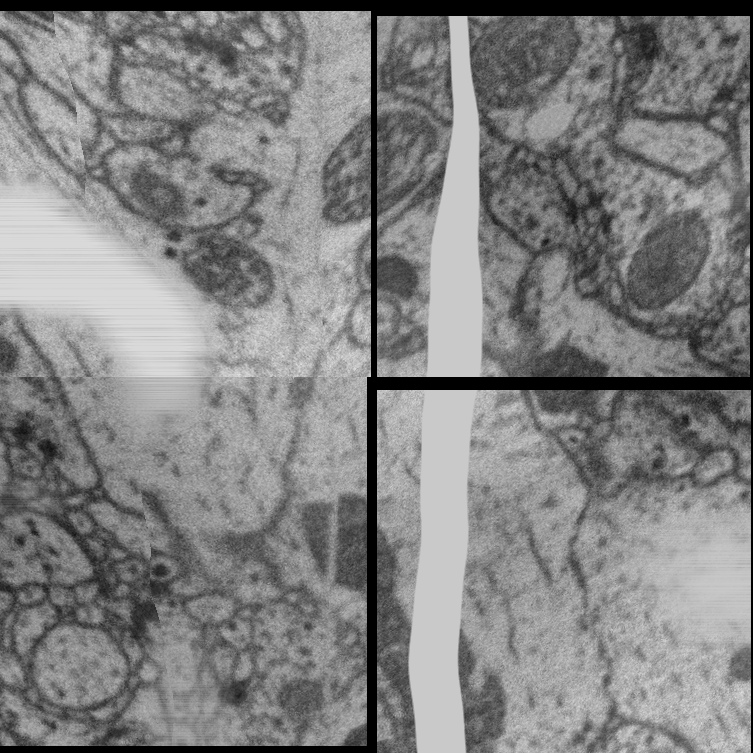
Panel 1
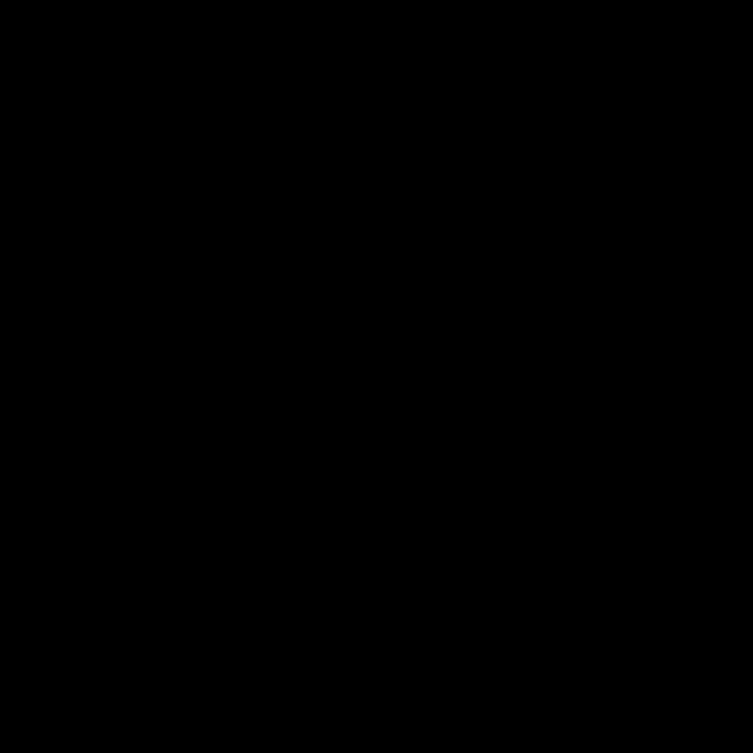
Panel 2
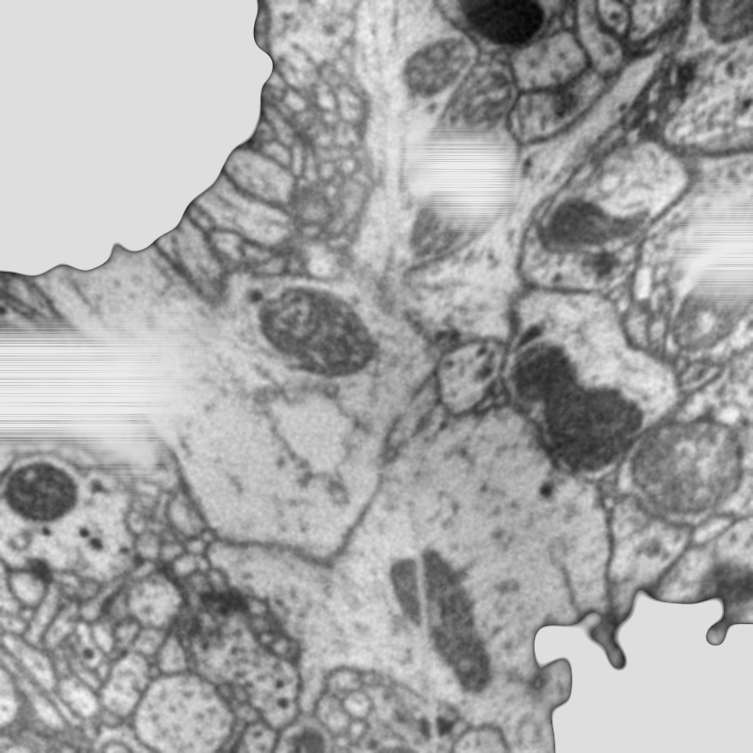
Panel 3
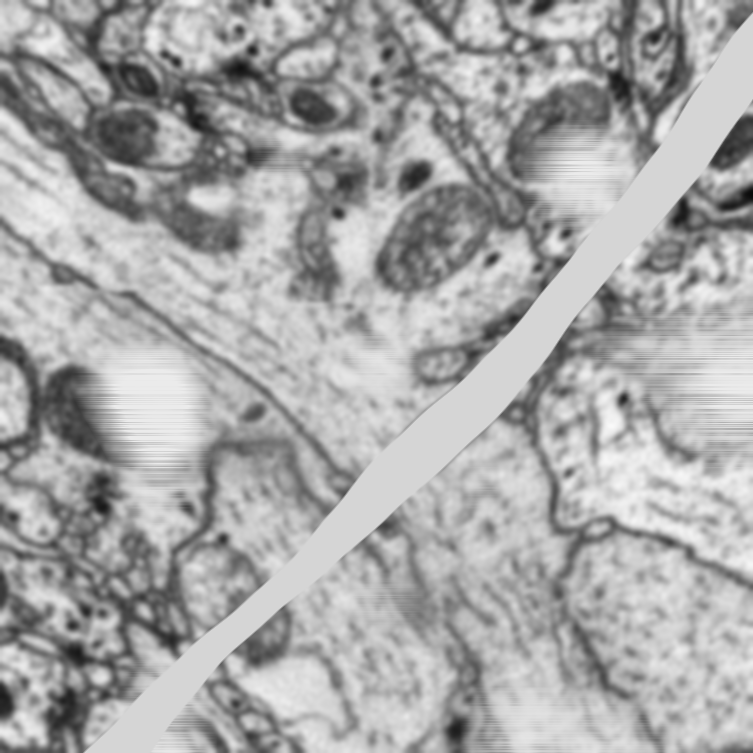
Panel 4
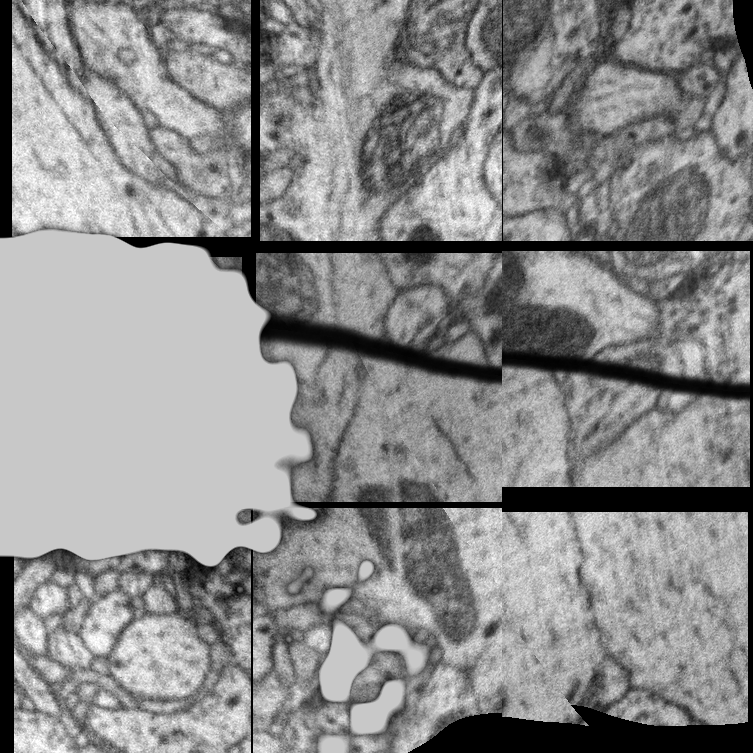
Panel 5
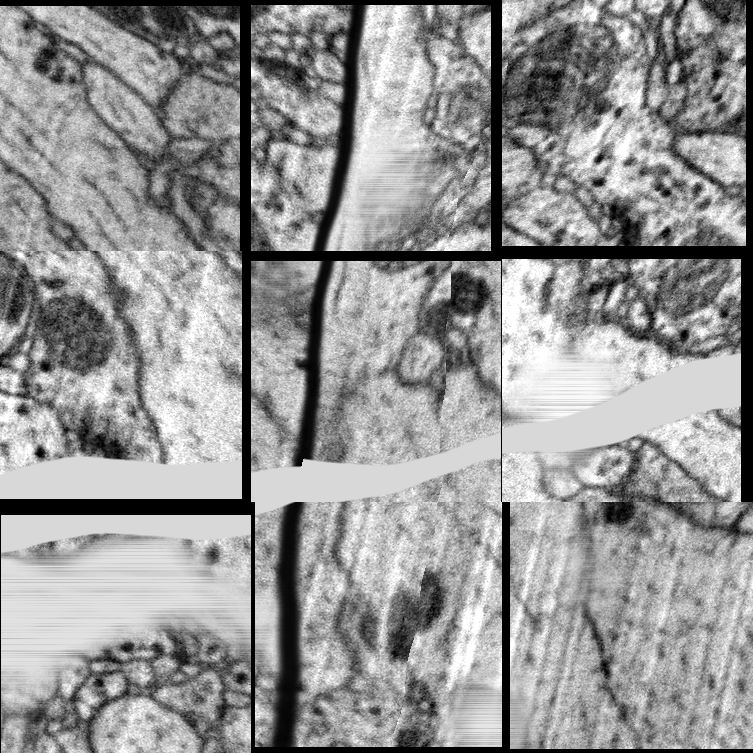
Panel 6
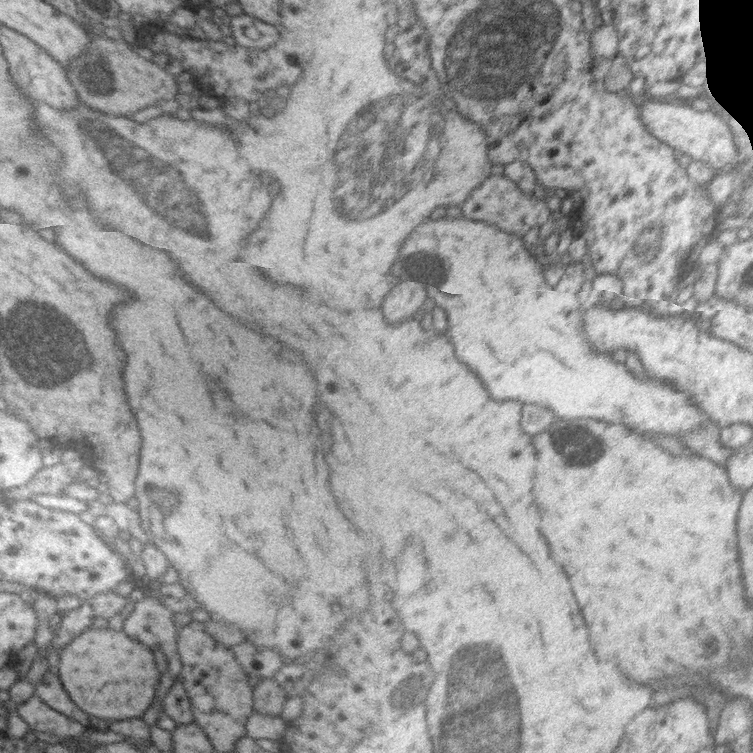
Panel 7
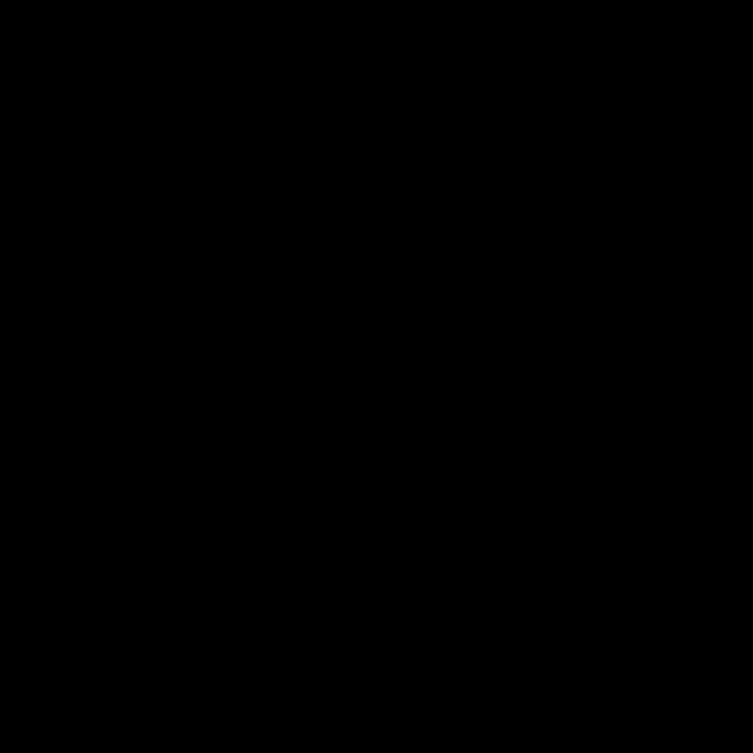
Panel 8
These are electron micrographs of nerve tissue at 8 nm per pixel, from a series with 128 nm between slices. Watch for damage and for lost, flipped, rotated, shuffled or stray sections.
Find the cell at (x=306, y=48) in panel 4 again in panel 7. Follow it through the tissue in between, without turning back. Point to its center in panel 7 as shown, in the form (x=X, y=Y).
(x=263, y=3)

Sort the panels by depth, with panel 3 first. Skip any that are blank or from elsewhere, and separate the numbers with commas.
3, 5, 1, 6, 7, 4

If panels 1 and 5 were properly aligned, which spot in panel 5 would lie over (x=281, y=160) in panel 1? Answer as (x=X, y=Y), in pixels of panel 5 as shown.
(x=311, y=137)

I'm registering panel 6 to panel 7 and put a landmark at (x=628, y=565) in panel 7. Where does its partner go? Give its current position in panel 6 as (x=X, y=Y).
(x=658, y=635)

